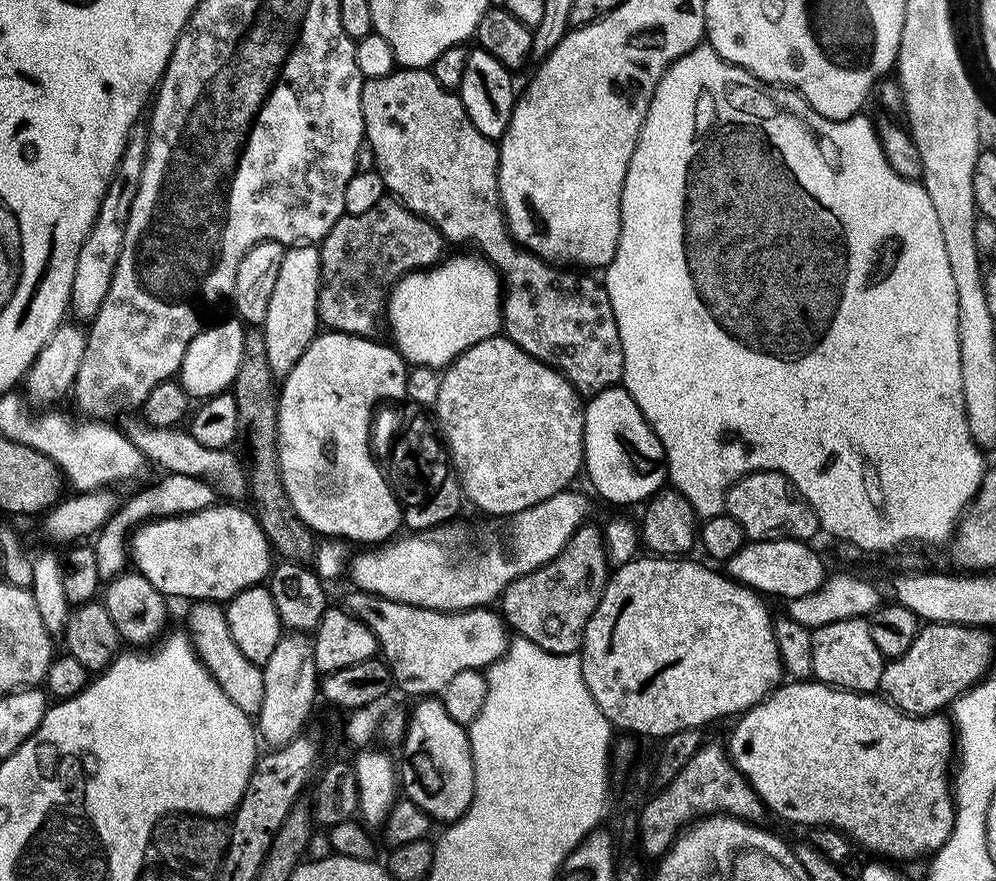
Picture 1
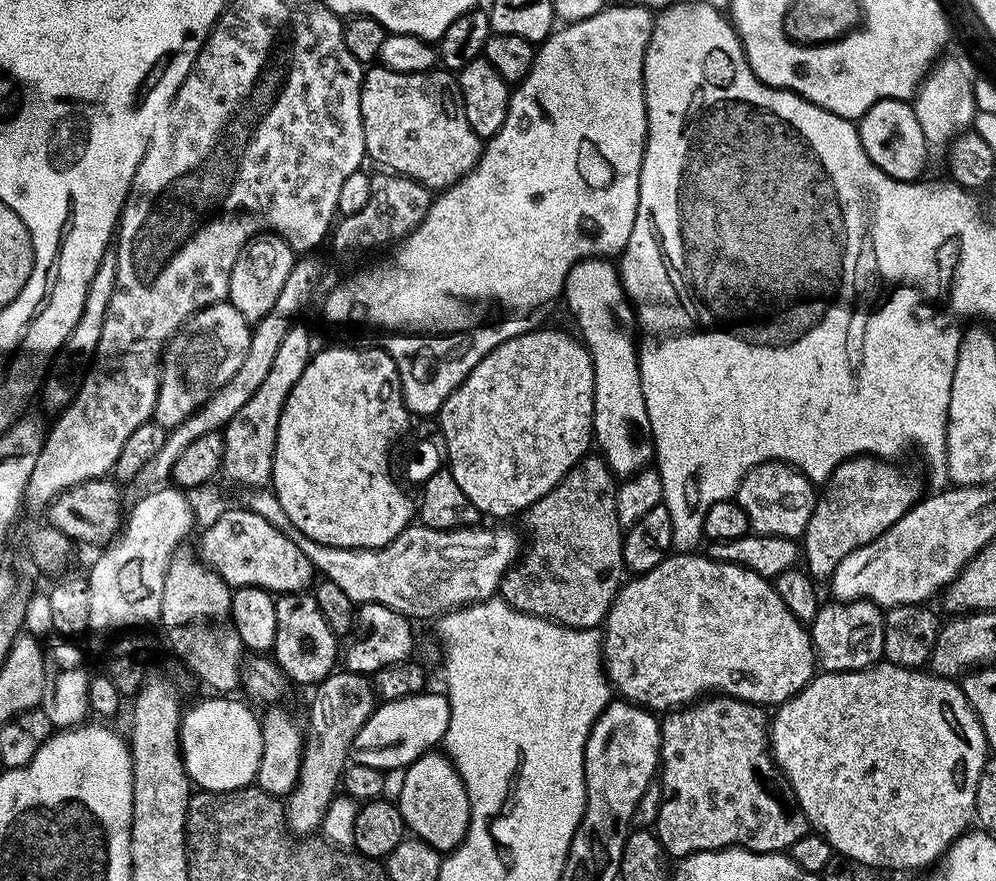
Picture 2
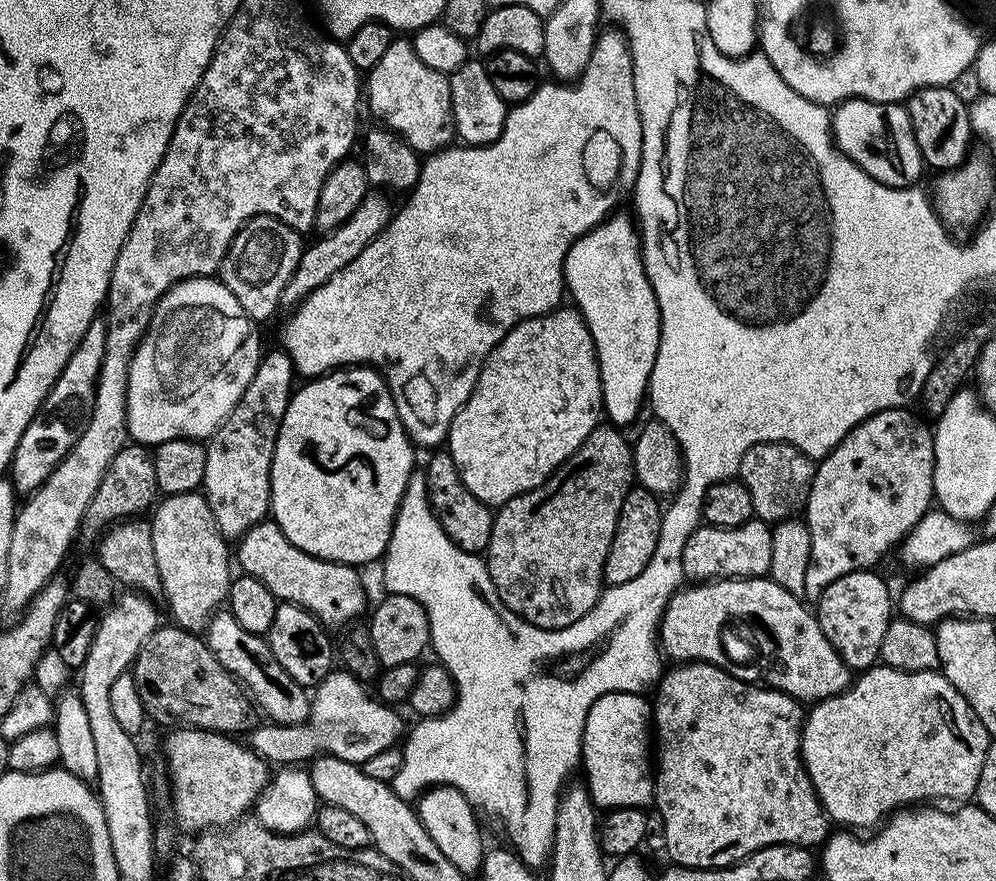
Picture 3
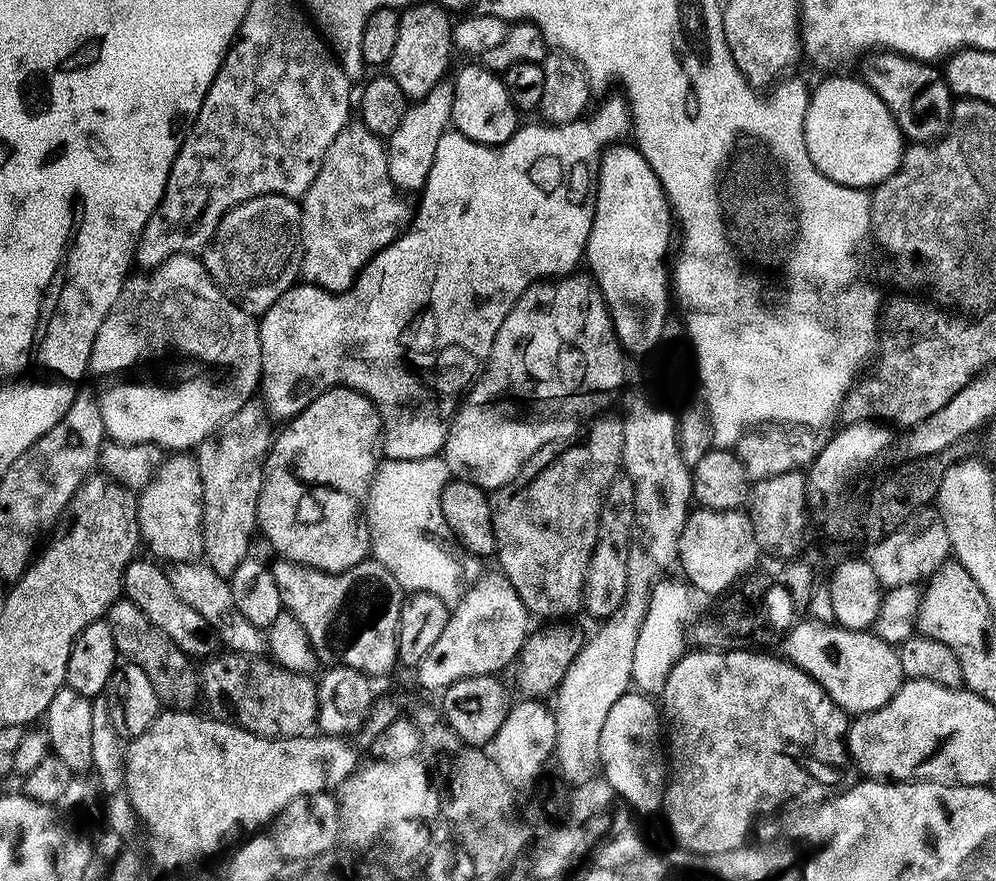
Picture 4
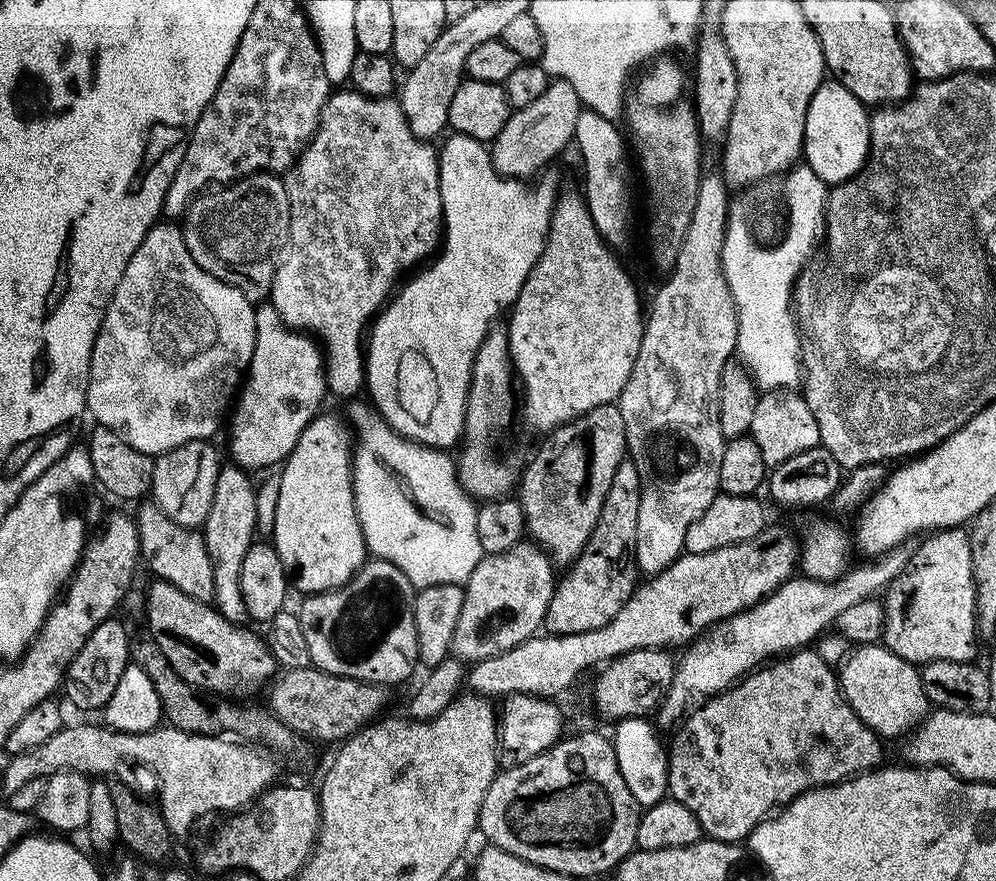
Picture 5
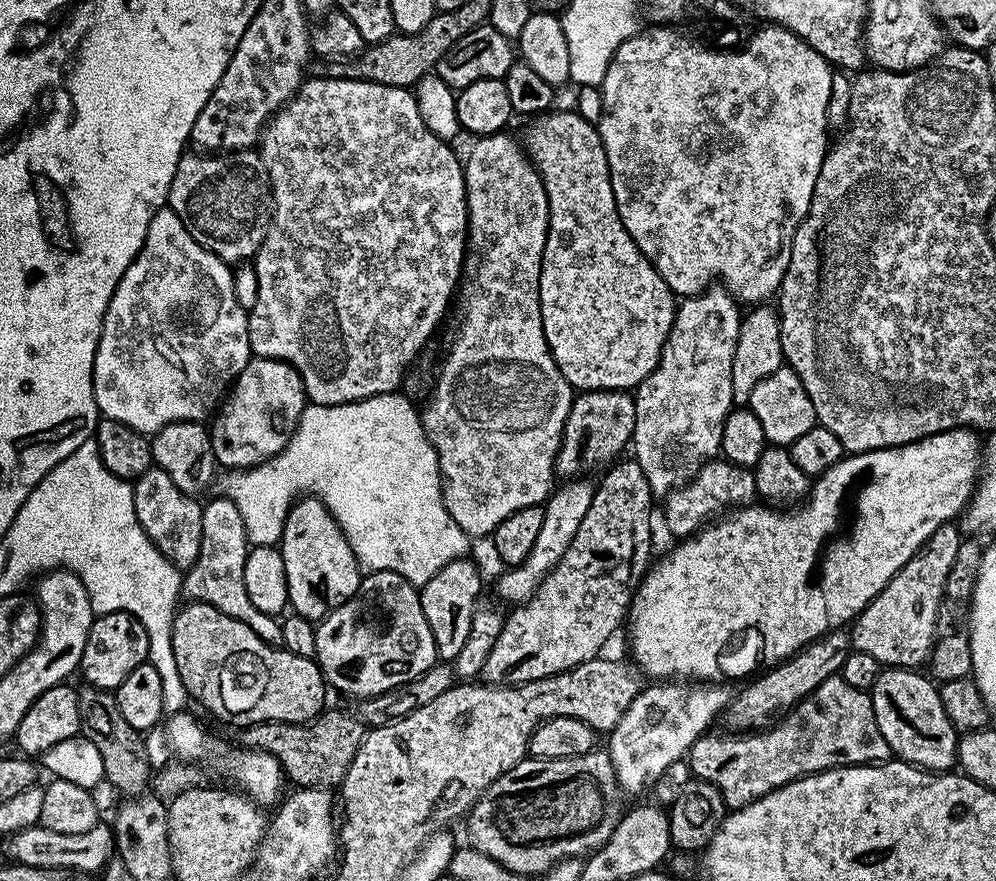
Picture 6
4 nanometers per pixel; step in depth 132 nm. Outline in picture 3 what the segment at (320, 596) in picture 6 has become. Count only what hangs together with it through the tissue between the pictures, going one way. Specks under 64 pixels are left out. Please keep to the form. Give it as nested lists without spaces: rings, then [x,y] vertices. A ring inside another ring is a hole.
[[[345,366],[338,368],[334,372],[325,372],[323,376],[317,376],[304,382],[304,385],[297,387],[293,391],[292,398],[289,400],[286,406],[286,414],[280,420],[280,429],[278,430],[278,438],[276,439],[276,449],[274,450],[274,458],[272,459],[272,502],[270,505],[270,516],[275,524],[282,530],[282,534],[286,534],[286,538],[294,546],[298,546],[298,550],[302,550],[306,554],[310,554],[314,558],[319,560],[333,560],[339,564],[350,564],[353,566],[361,566],[360,564],[368,564],[371,560],[379,561],[383,557],[384,552],[388,548],[390,542],[390,534],[392,533],[392,527],[396,521],[396,511],[400,509],[400,503],[404,497],[404,492],[408,489],[408,484],[412,481],[414,475],[414,469],[412,469],[412,463],[415,462],[416,456],[414,453],[414,445],[412,439],[408,436],[408,431],[402,426],[402,422],[398,418],[398,410],[394,406],[394,398],[392,397],[392,391],[388,389],[388,383],[385,382],[383,376],[376,371],[375,368],[369,368],[367,366]]]

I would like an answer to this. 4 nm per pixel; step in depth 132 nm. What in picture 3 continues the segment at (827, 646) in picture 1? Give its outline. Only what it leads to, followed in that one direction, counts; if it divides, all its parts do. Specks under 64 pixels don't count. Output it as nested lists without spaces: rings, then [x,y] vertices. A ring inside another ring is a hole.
[[[861,570],[844,574],[837,578],[822,591],[820,600],[814,604],[816,621],[826,634],[830,646],[844,659],[849,670],[867,670],[877,663],[882,638],[886,635],[886,626],[894,618],[894,592],[888,589],[888,584],[879,576],[876,570]]]

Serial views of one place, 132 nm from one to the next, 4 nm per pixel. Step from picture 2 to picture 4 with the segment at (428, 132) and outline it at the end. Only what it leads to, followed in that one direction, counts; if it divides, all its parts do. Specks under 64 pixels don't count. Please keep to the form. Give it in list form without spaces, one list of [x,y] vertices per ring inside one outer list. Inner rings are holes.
[[[439,3],[416,4],[399,13],[400,25],[394,33],[394,48],[386,65],[387,75],[404,92],[409,101],[420,100],[436,88],[436,83],[448,68],[448,54],[454,50],[452,33],[453,21]]]

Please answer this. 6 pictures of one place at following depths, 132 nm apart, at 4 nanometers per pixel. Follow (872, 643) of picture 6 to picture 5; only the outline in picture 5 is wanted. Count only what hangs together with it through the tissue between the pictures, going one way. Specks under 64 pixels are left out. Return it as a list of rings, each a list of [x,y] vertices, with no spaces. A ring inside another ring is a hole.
[[[963,527],[936,530],[911,553],[910,563],[882,596],[882,643],[898,658],[917,666],[932,660],[975,661],[976,583],[972,574],[970,538]]]

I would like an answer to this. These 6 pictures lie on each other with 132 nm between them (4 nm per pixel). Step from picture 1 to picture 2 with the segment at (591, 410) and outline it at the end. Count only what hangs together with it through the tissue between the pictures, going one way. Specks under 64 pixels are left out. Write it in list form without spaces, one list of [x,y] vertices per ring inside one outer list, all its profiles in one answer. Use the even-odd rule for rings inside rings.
[[[608,258],[580,260],[570,270],[570,274],[566,274],[562,300],[563,303],[568,303],[568,308],[572,311],[577,326],[580,327],[579,335],[582,337],[582,343],[592,355],[592,365],[594,366],[592,434],[595,447],[617,477],[632,477],[636,472],[647,469],[653,463],[654,449],[650,418],[646,414],[646,402],[640,381],[640,358],[638,336],[634,331],[634,309],[632,301],[624,292],[624,283],[620,280],[617,265]]]

